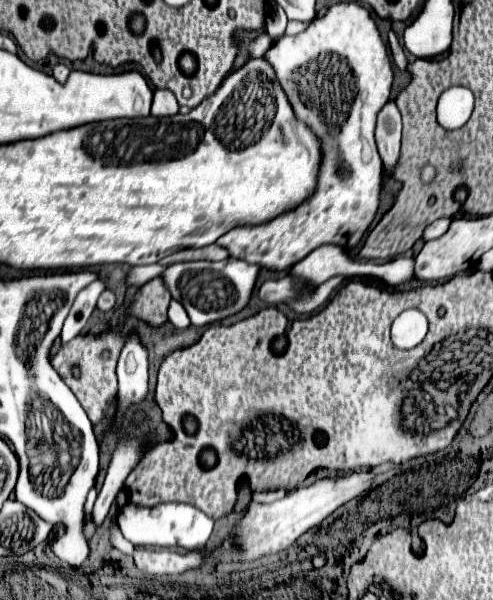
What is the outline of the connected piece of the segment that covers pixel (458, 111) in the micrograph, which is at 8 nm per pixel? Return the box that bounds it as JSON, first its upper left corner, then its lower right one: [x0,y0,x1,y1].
[438,88,474,130]

